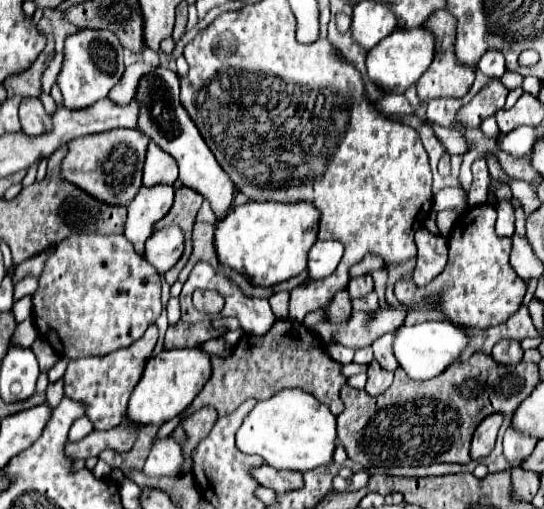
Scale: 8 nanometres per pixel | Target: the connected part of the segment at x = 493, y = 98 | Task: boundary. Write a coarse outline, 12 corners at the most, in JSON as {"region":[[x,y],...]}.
{"region":[[491,78],[457,114],[459,124],[477,128],[503,108],[509,90]]}

